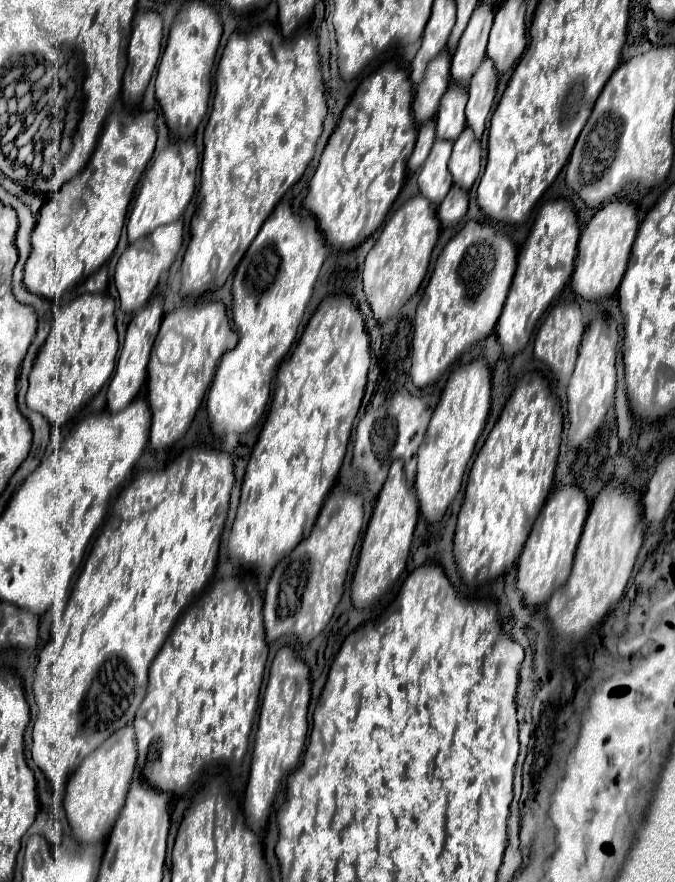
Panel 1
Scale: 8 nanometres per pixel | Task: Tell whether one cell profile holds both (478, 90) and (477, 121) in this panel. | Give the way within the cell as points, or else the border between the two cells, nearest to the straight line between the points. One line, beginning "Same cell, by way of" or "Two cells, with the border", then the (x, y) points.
Same cell, by way of (470, 105)

